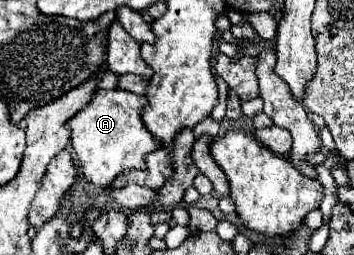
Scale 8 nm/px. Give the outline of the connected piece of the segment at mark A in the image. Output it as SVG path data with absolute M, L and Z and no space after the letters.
M118 88L98 90L92 102L68 120L72 154L76 154L82 176L90 184L108 188L120 172L126 172L130 168L146 170L144 156L154 152L158 144L154 142L154 138L150 138L150 134L146 134L146 128L142 126L140 112L144 106L144 96L136 96Z

